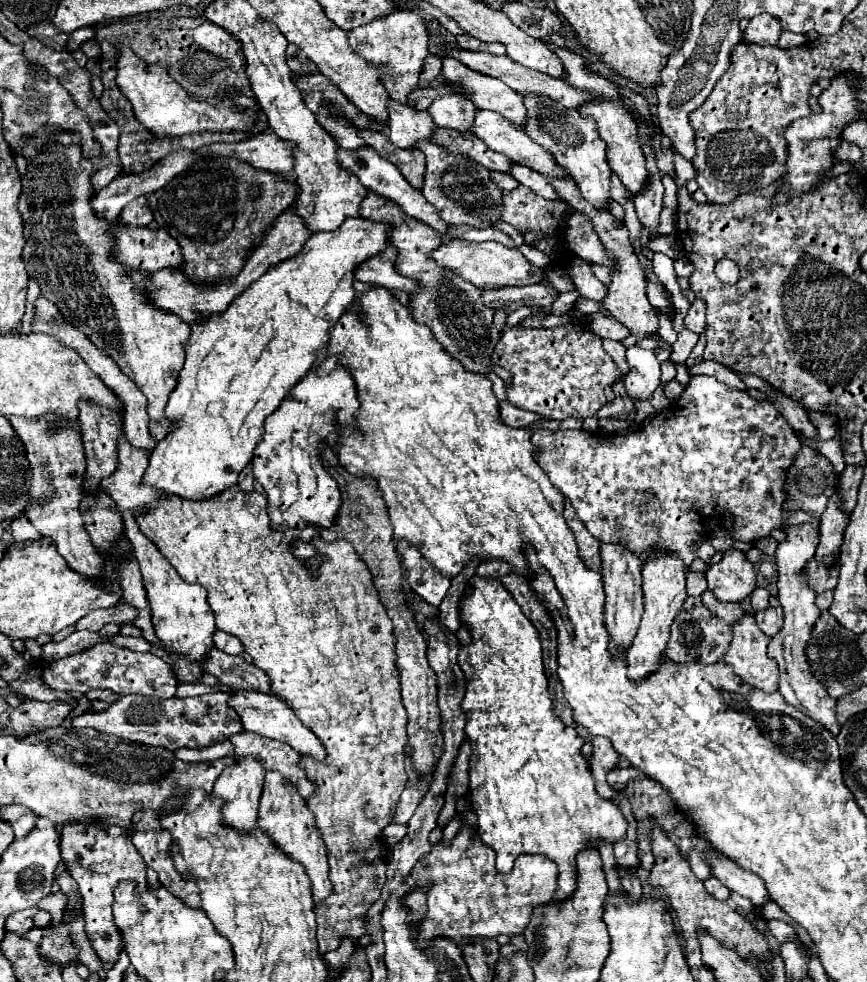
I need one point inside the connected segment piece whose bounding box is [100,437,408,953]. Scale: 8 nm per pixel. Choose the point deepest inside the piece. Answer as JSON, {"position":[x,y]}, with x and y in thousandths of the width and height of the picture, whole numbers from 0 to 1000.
{"position":[375,653]}

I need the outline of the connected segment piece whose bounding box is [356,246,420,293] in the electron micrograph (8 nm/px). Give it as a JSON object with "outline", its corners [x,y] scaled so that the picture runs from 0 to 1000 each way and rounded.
{"outline":[[[451,251],[443,254],[443,258],[427,262],[424,266],[420,266],[420,270],[415,270],[415,274],[411,274],[411,284],[434,288],[445,294],[459,294],[459,296],[468,296],[468,298],[480,296],[484,292],[484,288],[480,284],[471,284],[457,276],[457,261],[458,255]]]}

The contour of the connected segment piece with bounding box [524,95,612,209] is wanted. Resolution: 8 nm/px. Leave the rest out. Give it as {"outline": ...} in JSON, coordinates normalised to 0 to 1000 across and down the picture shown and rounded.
{"outline":[[[604,97],[604,109],[609,113],[604,127],[607,137],[634,154],[646,170],[655,172],[674,203],[687,207],[692,213],[699,213],[704,203],[701,182],[706,172],[699,164],[699,146],[692,142],[685,119],[671,119],[664,111],[655,111],[627,97]]]}

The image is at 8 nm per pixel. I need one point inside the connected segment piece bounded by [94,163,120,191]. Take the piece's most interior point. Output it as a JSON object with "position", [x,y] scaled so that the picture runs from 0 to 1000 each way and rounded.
{"position":[116,181]}

